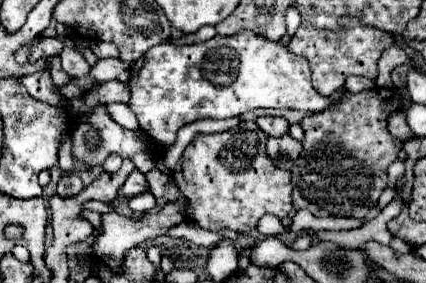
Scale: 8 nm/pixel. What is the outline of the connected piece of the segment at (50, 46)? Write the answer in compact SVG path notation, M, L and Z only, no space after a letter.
M42 38L42 41L34 45L29 56L29 62L34 63L42 57L52 57L60 55L64 48L64 44L59 38Z

